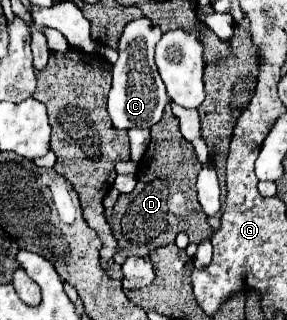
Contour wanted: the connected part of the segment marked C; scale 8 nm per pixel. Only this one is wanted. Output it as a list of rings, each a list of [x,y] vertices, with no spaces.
[[[146,17],[130,21],[120,37],[118,43],[120,59],[114,63],[112,89],[108,93],[108,113],[116,129],[152,127],[154,123],[160,121],[164,107],[170,103],[170,97],[166,95],[166,87],[154,63],[154,47],[160,37],[162,37],[160,27]]]

